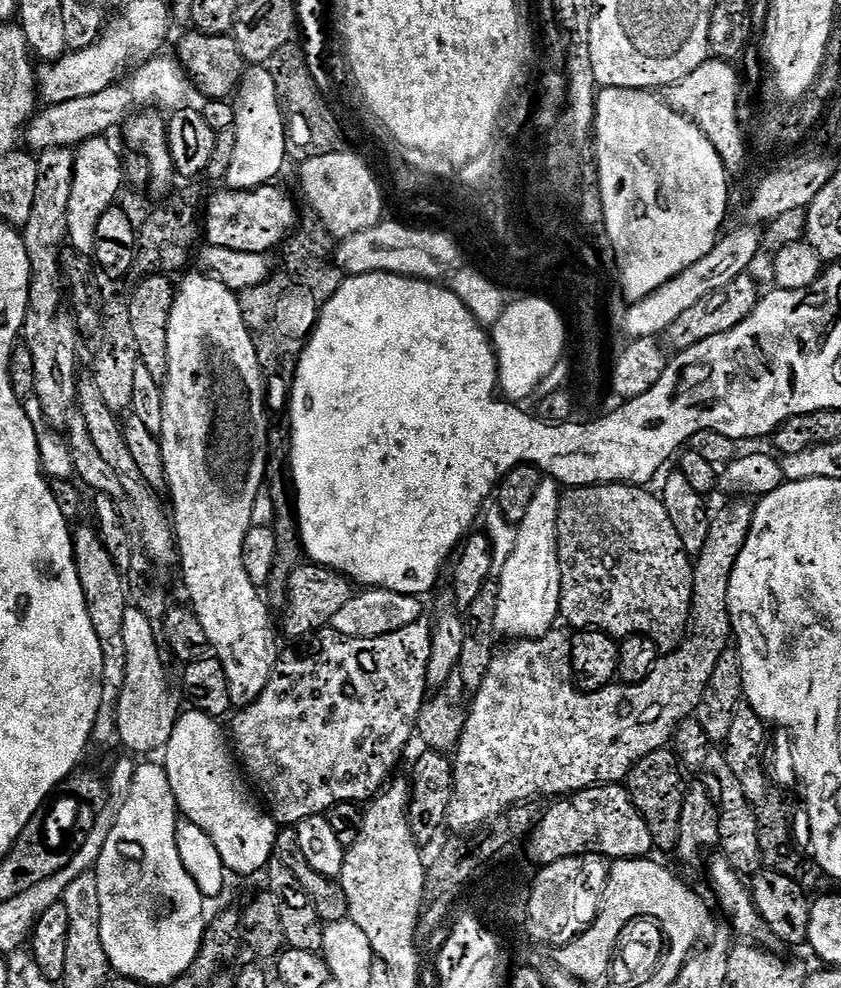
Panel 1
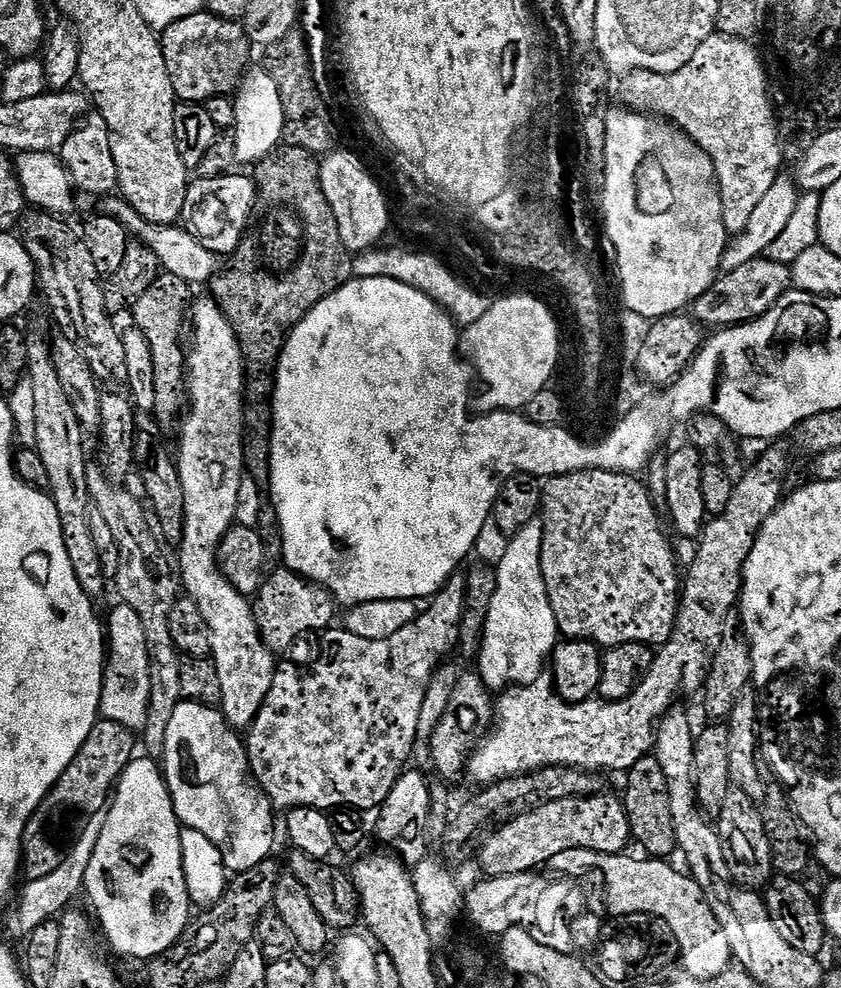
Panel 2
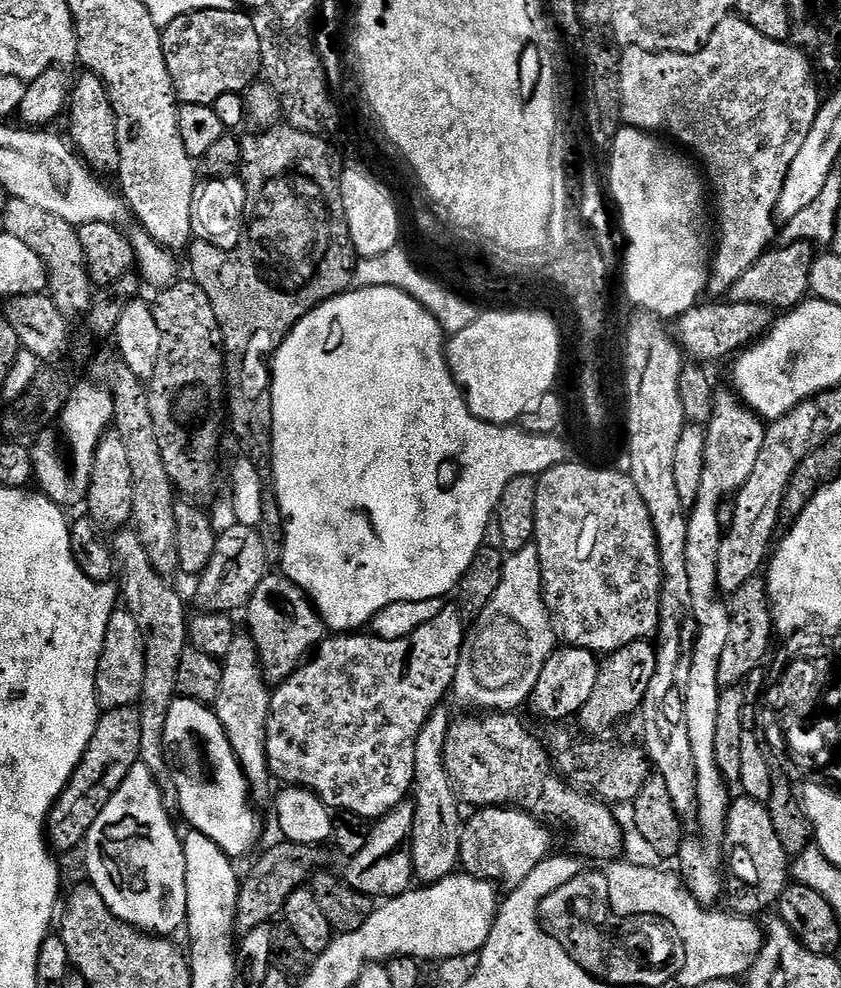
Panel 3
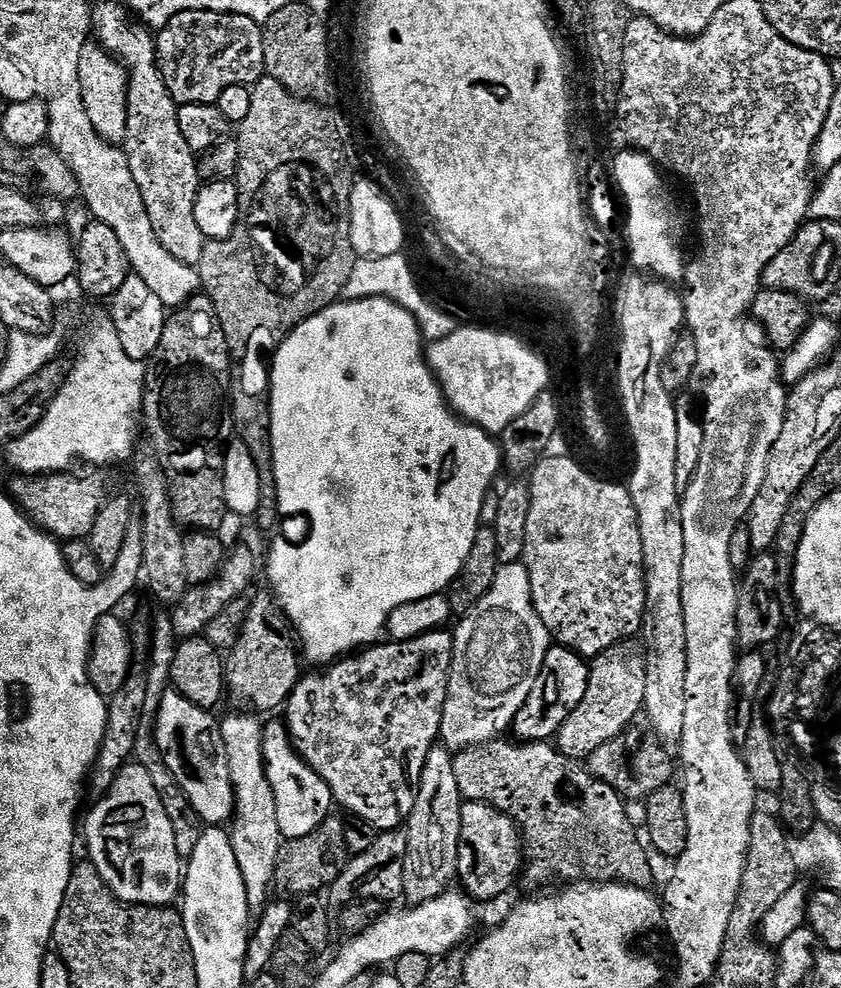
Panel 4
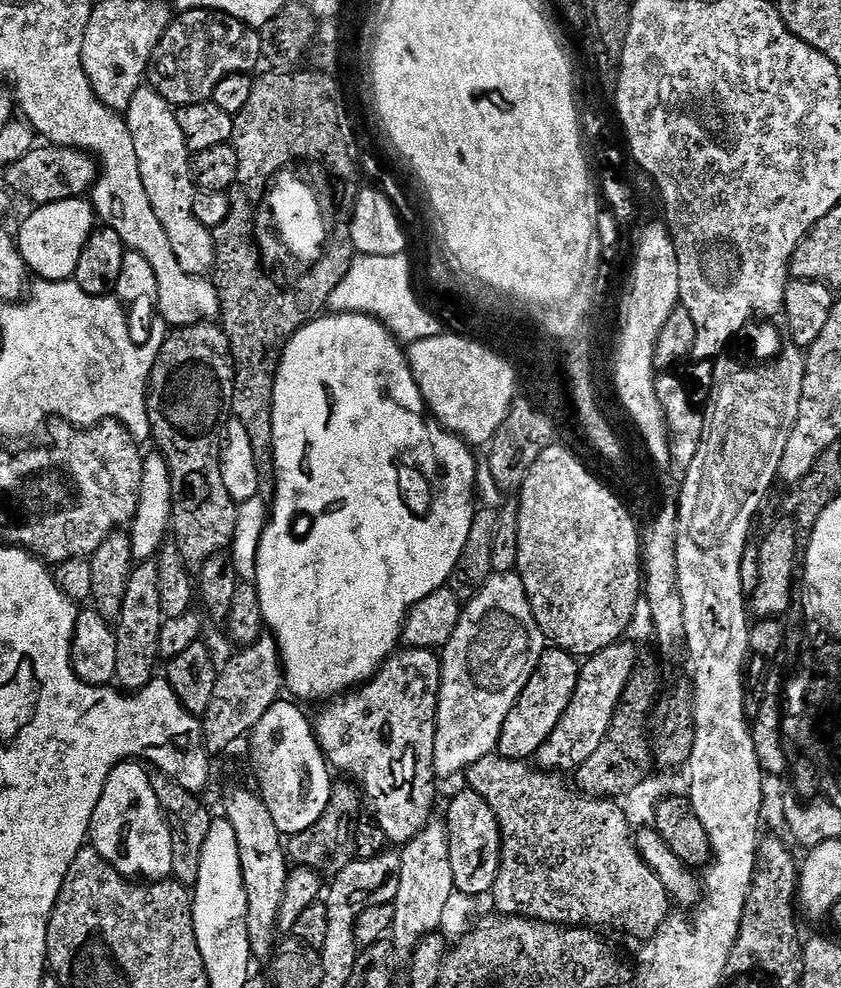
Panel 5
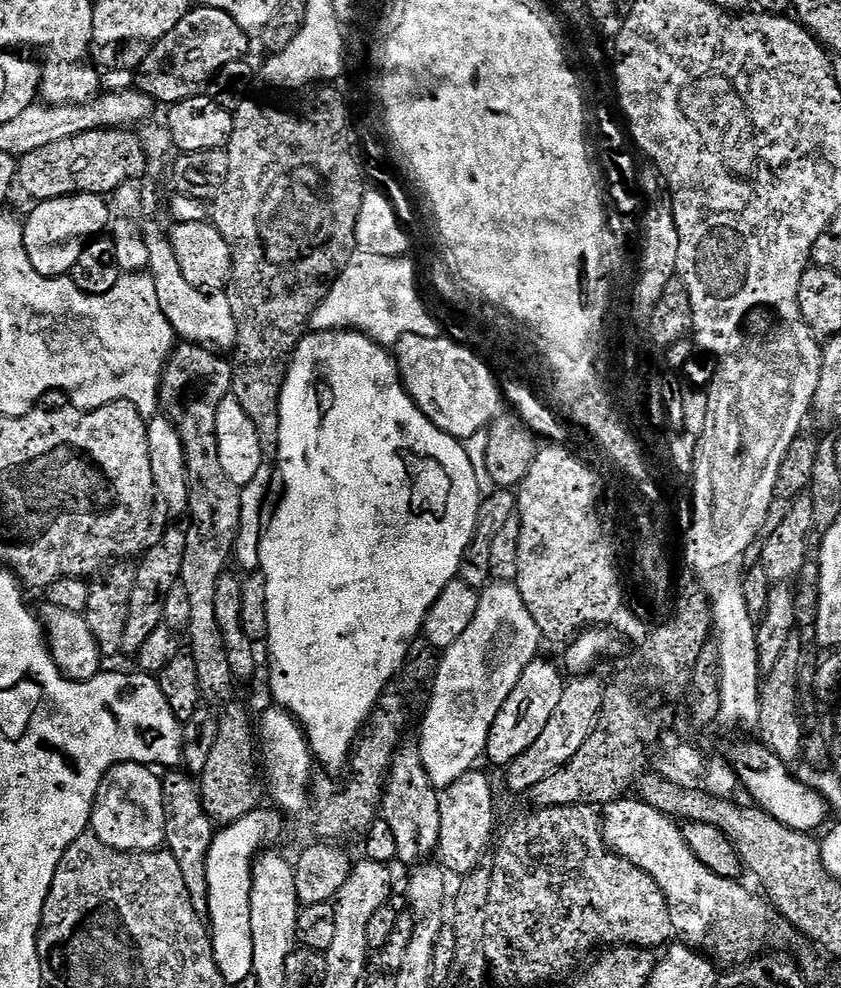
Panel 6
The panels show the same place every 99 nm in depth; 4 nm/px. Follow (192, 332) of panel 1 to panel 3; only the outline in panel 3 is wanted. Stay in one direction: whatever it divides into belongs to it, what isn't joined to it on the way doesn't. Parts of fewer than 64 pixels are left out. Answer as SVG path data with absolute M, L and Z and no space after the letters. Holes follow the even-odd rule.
M236 634L231 637L232 645L228 648L228 657L223 657L222 690L218 690L218 698L214 711L218 722L226 730L226 738L230 738L230 746L238 758L248 779L250 795L257 805L264 804L273 799L274 788L268 783L273 783L272 771L268 769L266 758L266 726L268 725L268 711L272 701L272 692L264 671L260 669L260 659L251 636Z

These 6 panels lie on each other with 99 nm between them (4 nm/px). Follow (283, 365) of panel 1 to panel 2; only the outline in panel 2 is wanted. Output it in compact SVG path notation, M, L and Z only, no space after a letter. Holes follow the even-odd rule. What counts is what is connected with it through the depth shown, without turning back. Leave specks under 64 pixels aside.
M291 146L281 147L275 155L268 156L265 160L260 161L254 172L254 179L259 200L258 219L251 225L250 231L245 235L244 241L240 244L240 248L235 252L234 259L231 261L231 263L233 262L232 269L225 276L223 274L217 275L211 281L210 289L212 288L212 292L210 292L210 296L211 299L219 304L220 309L224 311L224 317L231 322L232 329L236 332L240 348L244 351L247 379L249 381L271 381L276 370L276 365L280 363L280 354L284 350L284 341L288 333L296 327L298 322L302 322L302 318L306 318L306 314L310 314L310 310L314 310L314 306L318 306L318 302L322 302L330 294L337 292L343 284L353 279L352 261L354 256L342 242L342 234L338 234L338 222L334 218L334 210L330 210L330 202L326 202L326 194L322 190L320 160L313 153Z

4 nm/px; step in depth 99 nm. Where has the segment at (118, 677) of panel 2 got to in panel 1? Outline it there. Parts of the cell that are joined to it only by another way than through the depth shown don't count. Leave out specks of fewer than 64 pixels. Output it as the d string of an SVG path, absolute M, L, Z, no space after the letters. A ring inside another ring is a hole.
M129 606L122 618L122 638L126 645L126 680L122 682L116 699L116 735L132 752L156 752L172 737L177 713L168 707L172 692L168 689L168 668L160 653L156 626L146 614Z

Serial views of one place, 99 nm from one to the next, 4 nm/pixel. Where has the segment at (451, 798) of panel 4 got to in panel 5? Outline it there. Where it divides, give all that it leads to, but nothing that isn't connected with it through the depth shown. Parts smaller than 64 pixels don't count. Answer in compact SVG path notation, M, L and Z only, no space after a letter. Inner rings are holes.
M438 820L430 821L412 840L403 845L400 853L398 894L392 903L395 910L395 920L398 924L416 922L417 939L422 940L439 929L443 920L445 903L454 896L456 890L452 874L452 864L450 864L449 858L447 825L441 821L438 823Z

